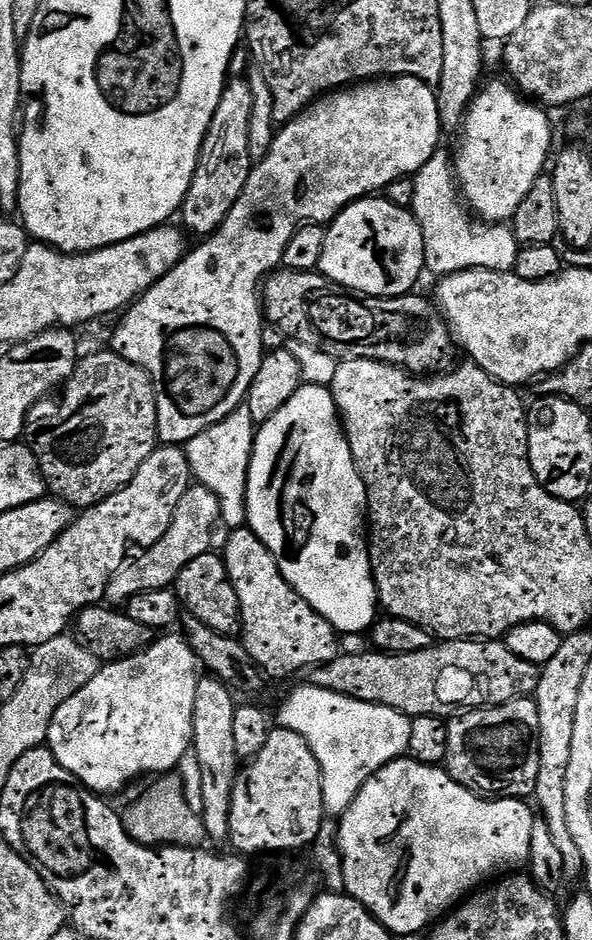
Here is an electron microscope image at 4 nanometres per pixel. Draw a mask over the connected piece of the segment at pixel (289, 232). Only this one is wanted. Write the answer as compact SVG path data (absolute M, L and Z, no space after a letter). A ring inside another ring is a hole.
M389 76L387 78L365 80L351 86L345 86L339 90L333 90L313 100L304 111L299 112L290 123L283 125L277 131L274 142L266 154L266 158L259 160L255 167L253 167L250 178L246 182L246 186L242 190L238 202L234 202L234 210L230 210L226 222L222 222L220 229L212 233L203 242L197 243L200 245L193 252L191 249L184 259L179 260L154 287L143 293L119 317L119 319L121 318L120 325L117 326L116 333L112 336L110 348L111 351L117 352L119 356L126 358L132 364L137 364L141 370L148 373L148 377L152 380L152 385L156 387L156 405L158 406L156 435L161 445L186 445L188 440L194 438L195 435L202 434L208 427L222 422L240 404L247 401L250 382L254 382L254 374L258 374L258 366L262 366L266 355L266 347L264 348L264 328L266 329L266 321L262 307L262 281L283 265L286 246L290 242L290 238L294 238L294 234L298 229L303 224L327 225L329 222L335 220L337 214L343 208L347 208L354 201L362 200L379 193L376 192L379 188L380 191L387 189L390 182L414 177L417 172L422 170L422 166L430 160L436 150L441 147L440 135L442 135L442 129L440 126L440 115L438 114L436 92L433 85L424 84L418 78L410 78L409 76Z

